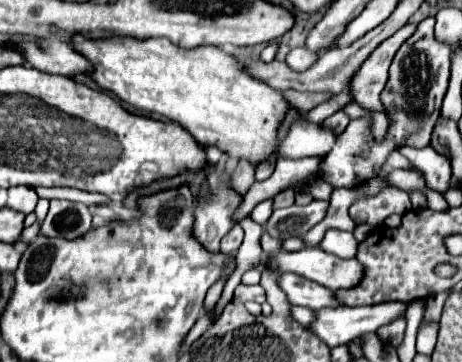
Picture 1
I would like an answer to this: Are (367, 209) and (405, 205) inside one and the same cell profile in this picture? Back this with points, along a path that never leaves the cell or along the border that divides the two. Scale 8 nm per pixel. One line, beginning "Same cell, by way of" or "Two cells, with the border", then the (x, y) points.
Same cell, by way of (389, 197)

